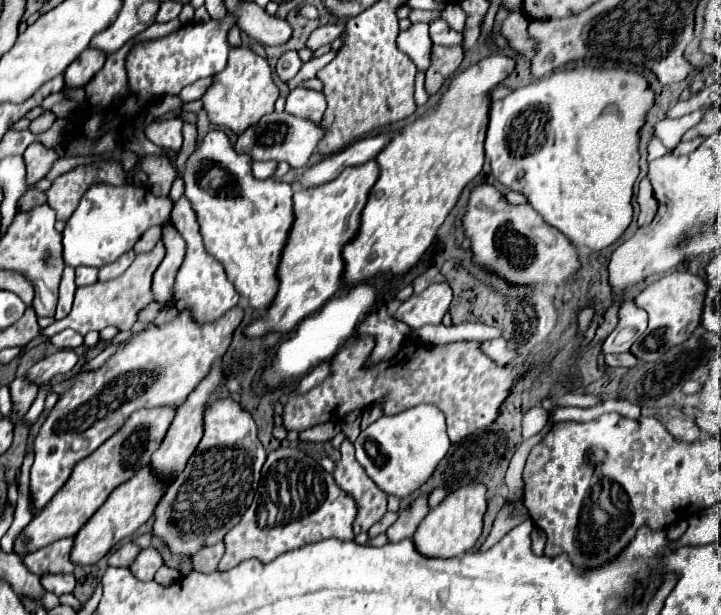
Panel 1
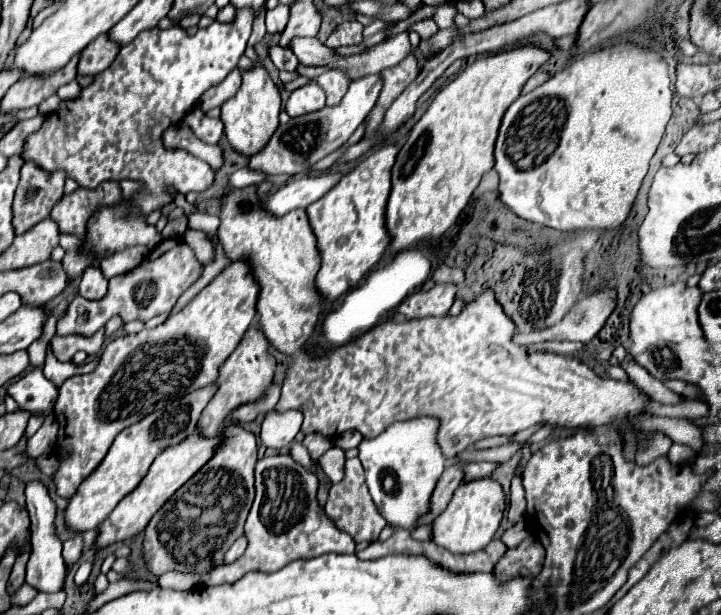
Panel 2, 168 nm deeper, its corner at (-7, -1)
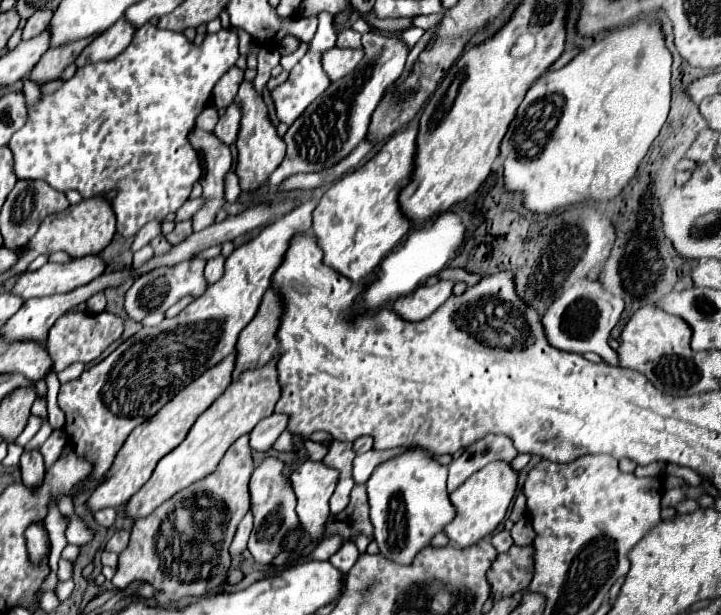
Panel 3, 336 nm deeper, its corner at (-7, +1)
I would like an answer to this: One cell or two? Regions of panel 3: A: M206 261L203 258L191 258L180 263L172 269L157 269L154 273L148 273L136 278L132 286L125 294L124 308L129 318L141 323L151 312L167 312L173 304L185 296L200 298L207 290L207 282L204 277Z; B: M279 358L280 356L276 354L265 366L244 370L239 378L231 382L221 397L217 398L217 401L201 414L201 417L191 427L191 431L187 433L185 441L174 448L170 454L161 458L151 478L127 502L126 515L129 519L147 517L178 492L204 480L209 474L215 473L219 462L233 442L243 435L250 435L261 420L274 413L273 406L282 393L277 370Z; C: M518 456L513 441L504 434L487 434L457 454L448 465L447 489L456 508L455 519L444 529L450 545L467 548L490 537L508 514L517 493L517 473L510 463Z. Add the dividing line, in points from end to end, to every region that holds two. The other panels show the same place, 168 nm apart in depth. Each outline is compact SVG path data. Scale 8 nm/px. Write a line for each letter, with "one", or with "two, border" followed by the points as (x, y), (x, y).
A: one
B: one
C: two, border (509, 463), (503, 459), (487, 463), (449, 492)

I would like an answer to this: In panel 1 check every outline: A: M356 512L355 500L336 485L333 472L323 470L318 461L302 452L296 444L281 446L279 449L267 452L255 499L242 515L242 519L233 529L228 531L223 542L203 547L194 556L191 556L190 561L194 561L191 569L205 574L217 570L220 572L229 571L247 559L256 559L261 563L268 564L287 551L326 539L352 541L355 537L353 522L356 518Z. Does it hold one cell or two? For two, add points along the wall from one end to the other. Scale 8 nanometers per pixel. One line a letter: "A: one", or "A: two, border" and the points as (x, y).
A: two, border (224, 541), (225, 549), (217, 562), (217, 569)

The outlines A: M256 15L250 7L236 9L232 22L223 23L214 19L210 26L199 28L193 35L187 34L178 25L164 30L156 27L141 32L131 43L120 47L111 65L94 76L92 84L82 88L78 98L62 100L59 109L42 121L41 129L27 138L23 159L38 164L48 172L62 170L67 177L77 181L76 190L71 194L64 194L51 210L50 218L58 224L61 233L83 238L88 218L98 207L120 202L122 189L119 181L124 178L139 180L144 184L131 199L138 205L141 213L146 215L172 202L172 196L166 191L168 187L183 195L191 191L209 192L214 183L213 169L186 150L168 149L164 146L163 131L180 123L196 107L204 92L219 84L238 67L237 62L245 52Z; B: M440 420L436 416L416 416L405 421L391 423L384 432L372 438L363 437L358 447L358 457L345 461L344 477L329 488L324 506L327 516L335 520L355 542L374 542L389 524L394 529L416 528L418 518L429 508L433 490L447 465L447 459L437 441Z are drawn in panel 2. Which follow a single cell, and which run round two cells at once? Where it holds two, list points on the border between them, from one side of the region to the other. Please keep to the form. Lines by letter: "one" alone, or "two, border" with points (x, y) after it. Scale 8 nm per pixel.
A: two, border (118, 181), (109, 179), (92, 188), (78, 186)
B: two, border (358, 457), (363, 468), (370, 496), (378, 511), (388, 523)

